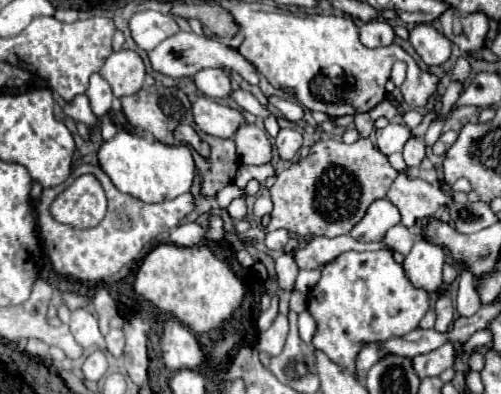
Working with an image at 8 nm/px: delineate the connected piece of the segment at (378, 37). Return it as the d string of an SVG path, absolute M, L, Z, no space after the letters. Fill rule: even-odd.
M369 20L359 28L359 36L367 48L377 48L389 46L395 40L395 30L385 20Z

